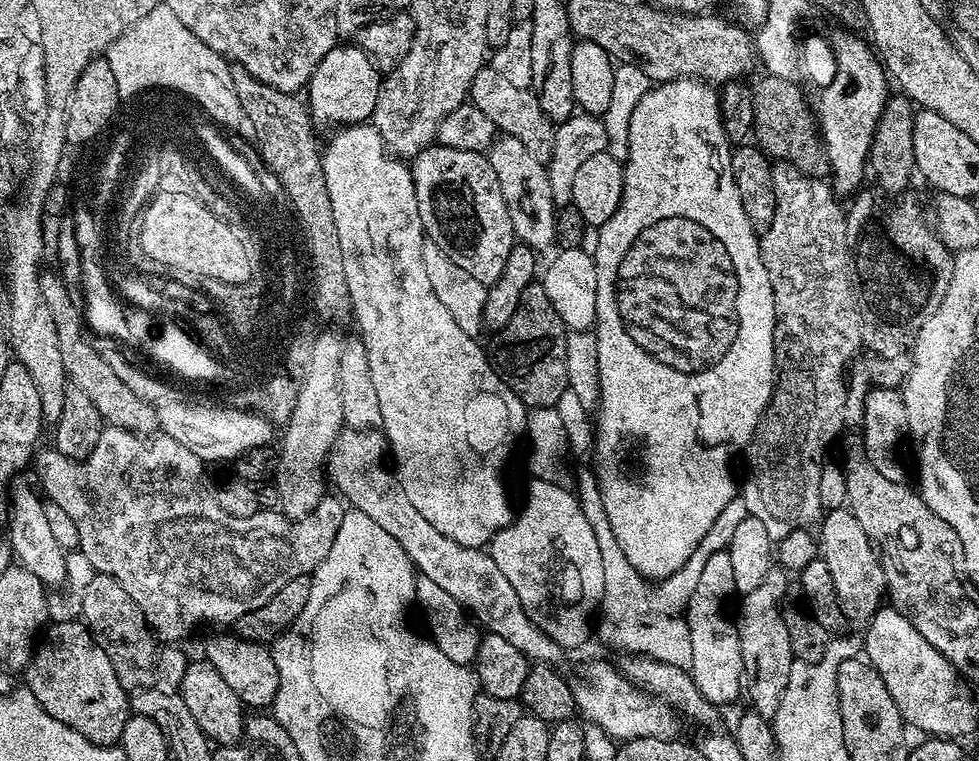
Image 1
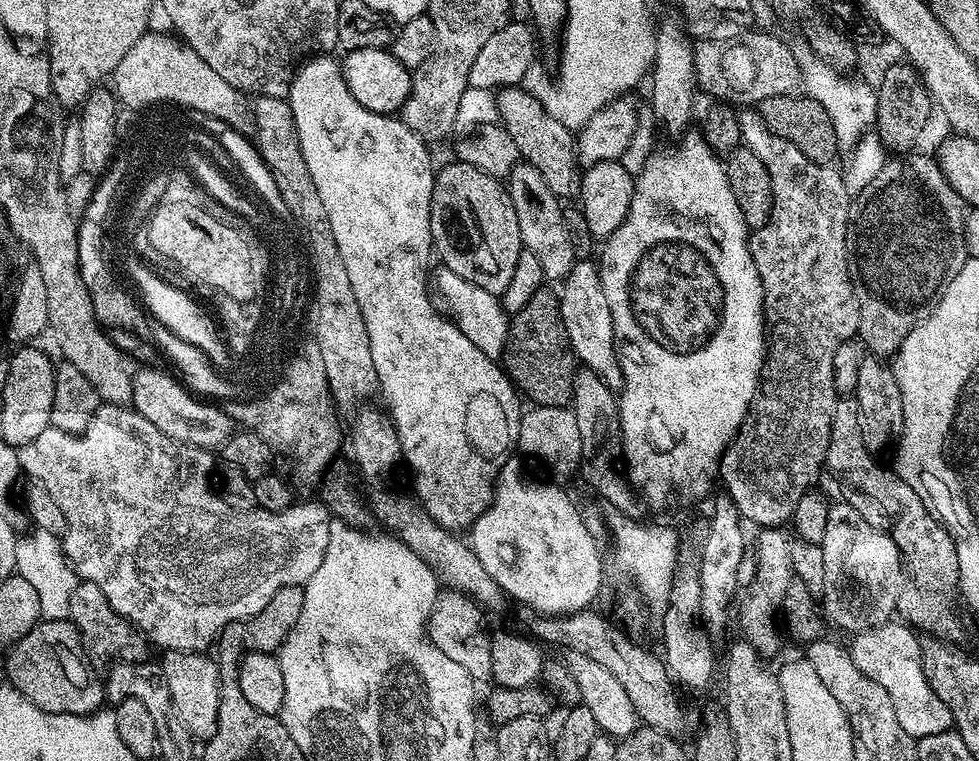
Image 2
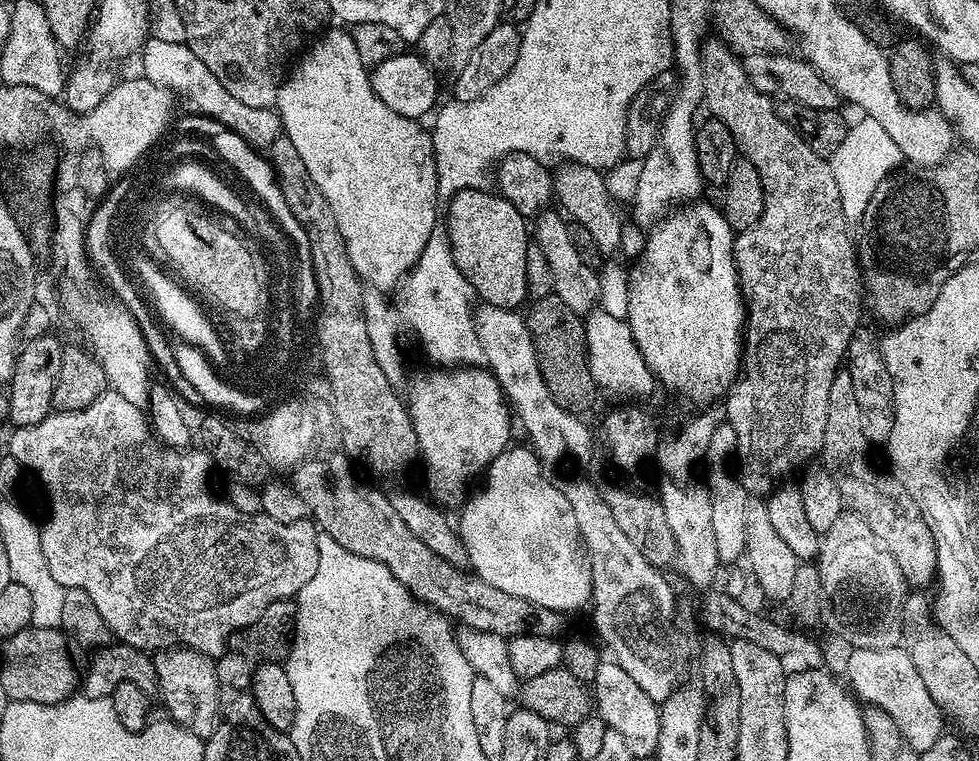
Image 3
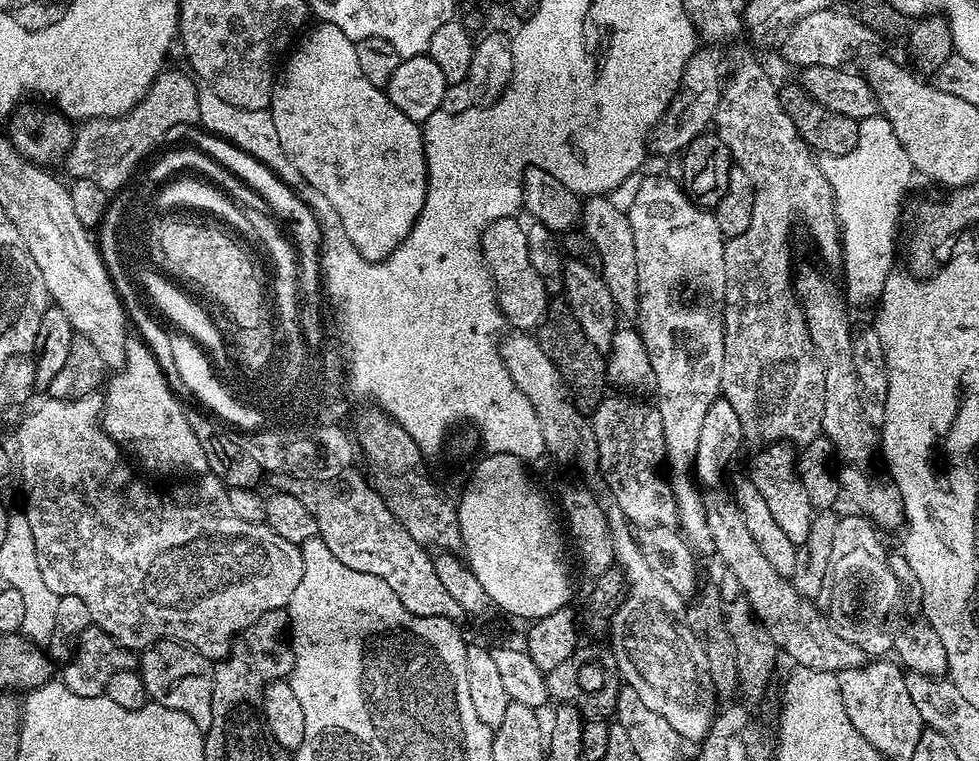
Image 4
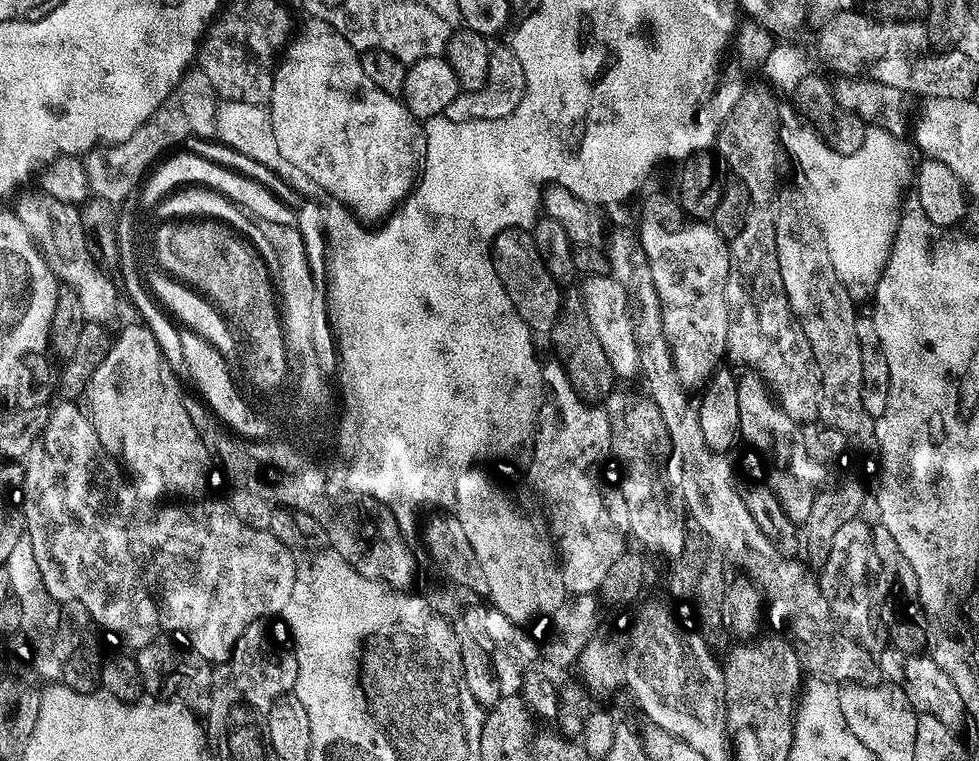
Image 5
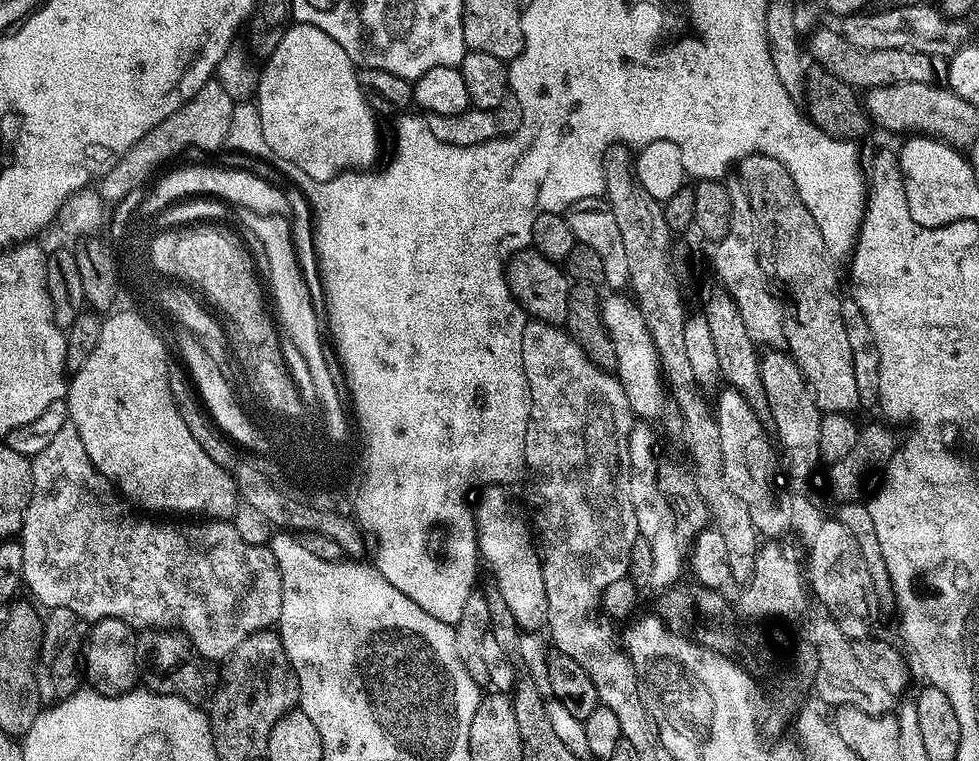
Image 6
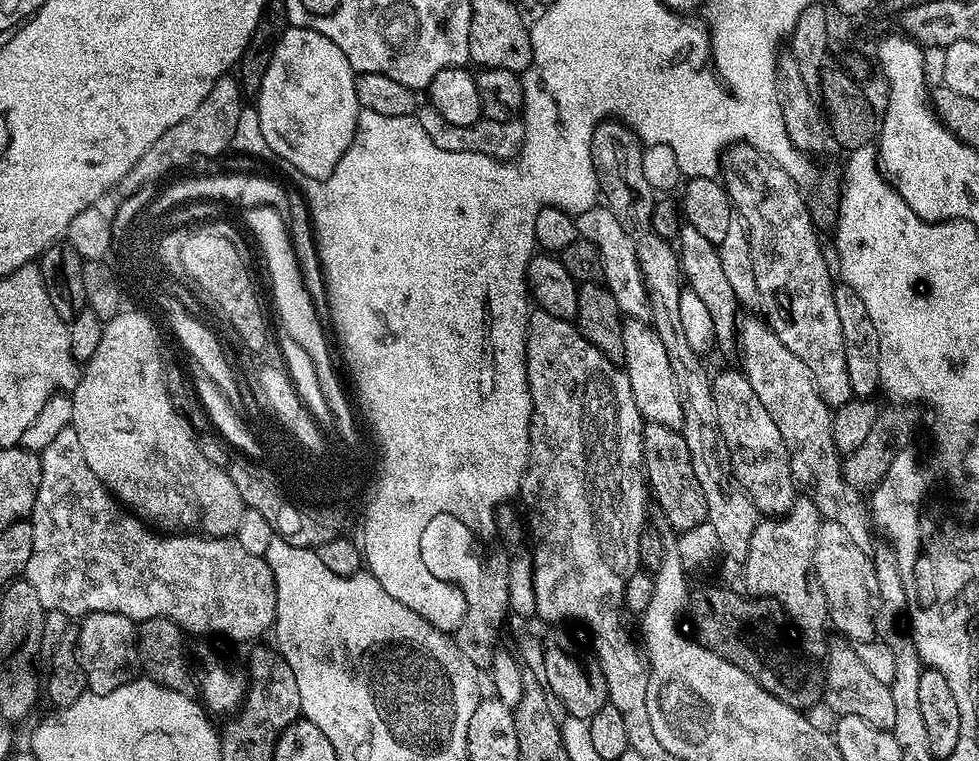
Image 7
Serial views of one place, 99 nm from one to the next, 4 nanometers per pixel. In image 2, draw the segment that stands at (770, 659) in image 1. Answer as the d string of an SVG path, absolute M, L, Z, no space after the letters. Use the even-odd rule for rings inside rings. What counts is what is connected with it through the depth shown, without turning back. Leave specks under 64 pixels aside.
M783 527L779 528L760 528L756 536L756 549L754 555L756 557L756 573L754 578L747 584L748 592L739 597L738 608L740 604L740 633L739 635L750 645L754 646L754 650L759 656L771 658L780 652L780 632L778 627L778 613L781 611L784 595L786 594L786 586L790 586L793 580L792 563L790 562L790 536L784 533Z

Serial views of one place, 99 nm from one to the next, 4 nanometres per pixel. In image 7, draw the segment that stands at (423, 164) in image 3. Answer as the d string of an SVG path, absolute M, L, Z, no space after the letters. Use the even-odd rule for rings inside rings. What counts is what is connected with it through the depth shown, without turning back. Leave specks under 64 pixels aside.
M286 27L270 53L269 69L254 100L262 138L266 138L269 153L297 168L300 176L324 180L335 170L342 154L346 154L356 139L356 127L362 111L356 97L356 76L346 54L342 54L342 50L338 50L326 34L318 34L309 28Z

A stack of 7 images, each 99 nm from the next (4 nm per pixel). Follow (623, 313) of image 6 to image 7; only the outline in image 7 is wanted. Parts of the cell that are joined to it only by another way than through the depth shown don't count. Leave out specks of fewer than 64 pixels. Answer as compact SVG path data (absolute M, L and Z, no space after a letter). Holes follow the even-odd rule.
M628 318L623 323L622 367L630 378L630 390L634 390L634 406L638 406L640 419L649 424L683 429L682 402L678 394L678 386L674 382L674 374L670 370L670 361L666 359L666 349L662 347L662 338L658 338L649 321Z

